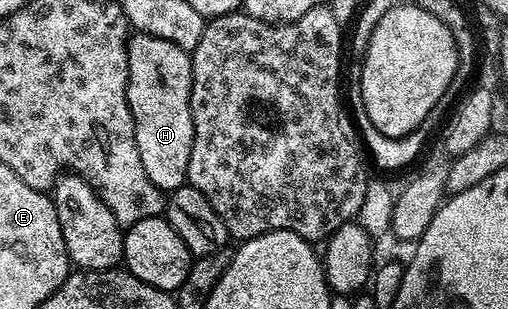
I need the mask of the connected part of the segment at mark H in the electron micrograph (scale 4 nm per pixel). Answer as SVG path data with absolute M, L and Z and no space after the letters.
M132 33L127 40L127 107L135 125L135 147L141 156L145 176L159 190L170 192L187 182L187 165L193 144L191 115L191 56L169 40Z

